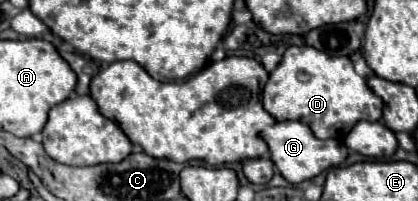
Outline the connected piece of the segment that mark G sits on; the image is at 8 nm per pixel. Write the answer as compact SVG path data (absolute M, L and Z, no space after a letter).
M275 122L273 126L265 128L259 134L271 152L271 162L275 164L275 168L279 170L279 174L291 182L291 184L299 184L303 180L311 180L317 174L339 166L345 158L347 158L347 146L341 140L319 140L311 134L309 126L305 126L303 122Z

